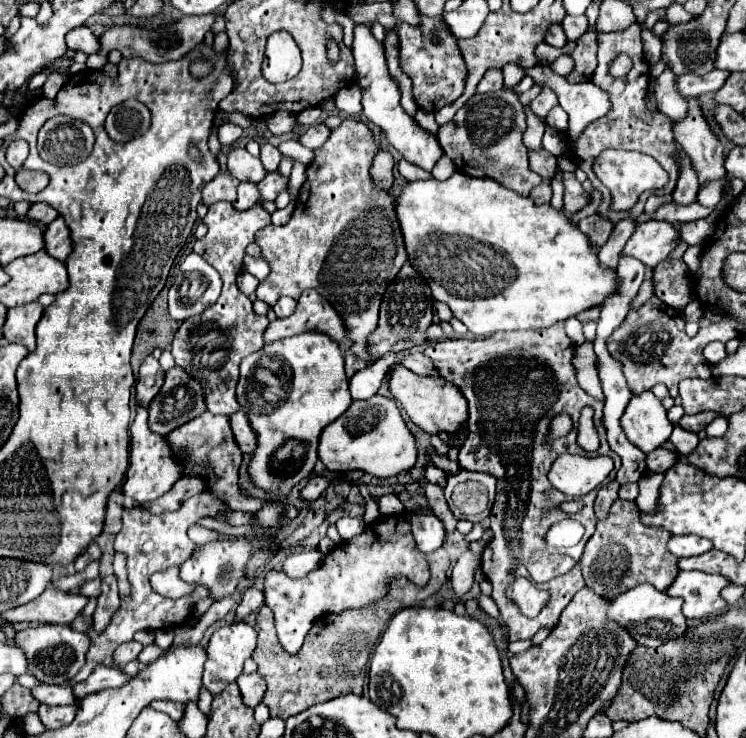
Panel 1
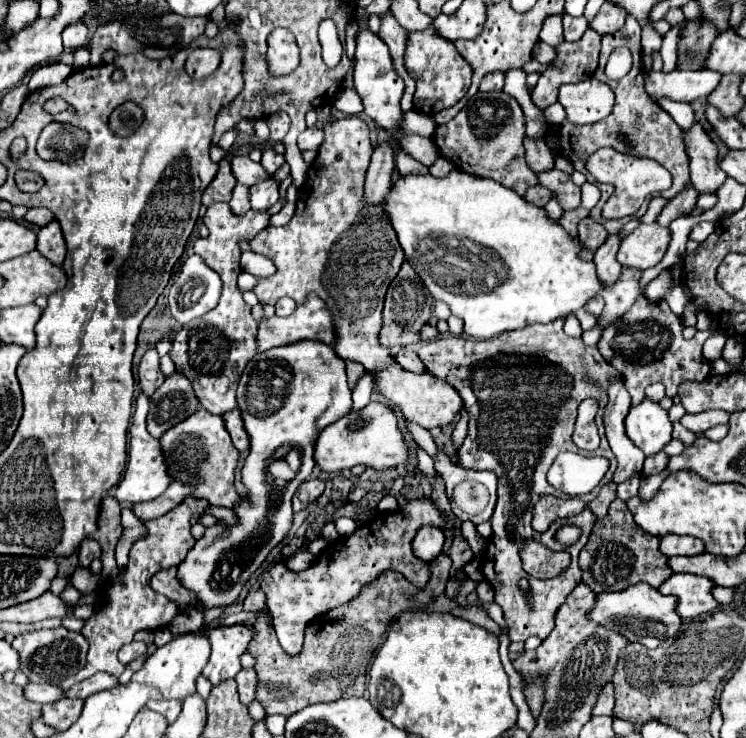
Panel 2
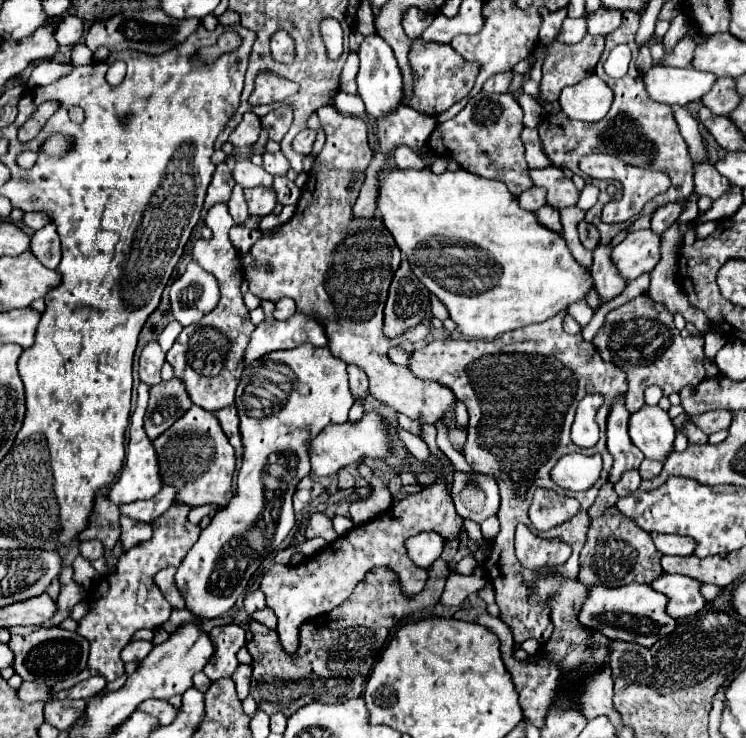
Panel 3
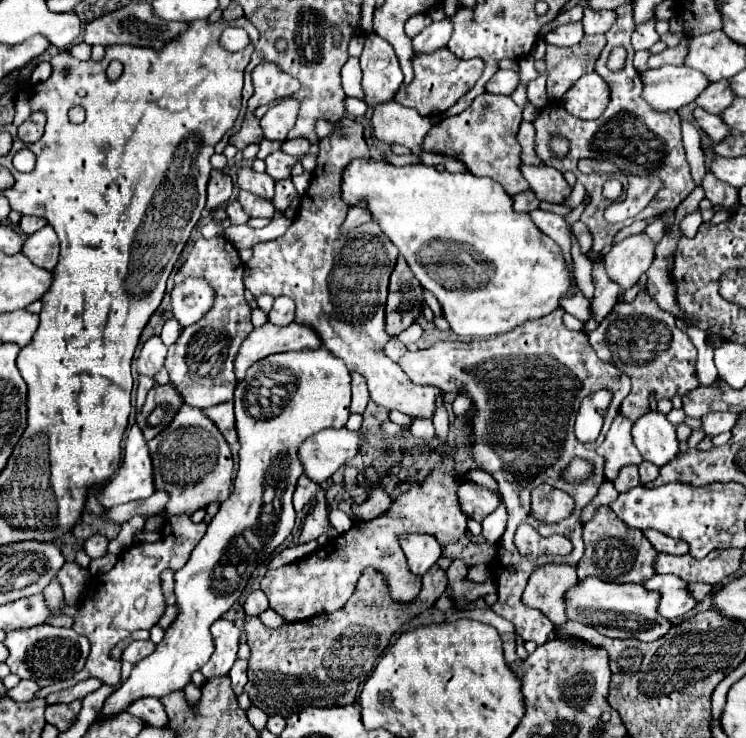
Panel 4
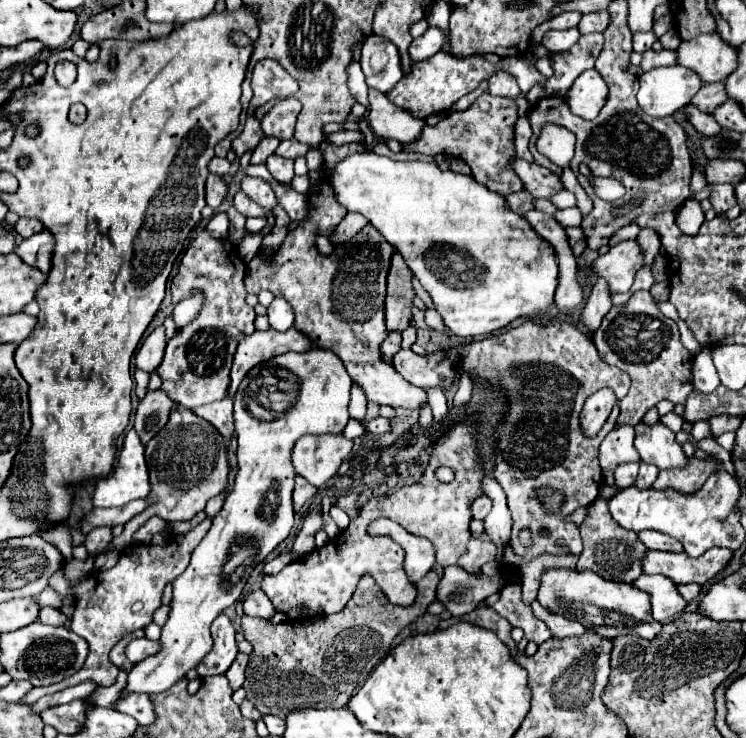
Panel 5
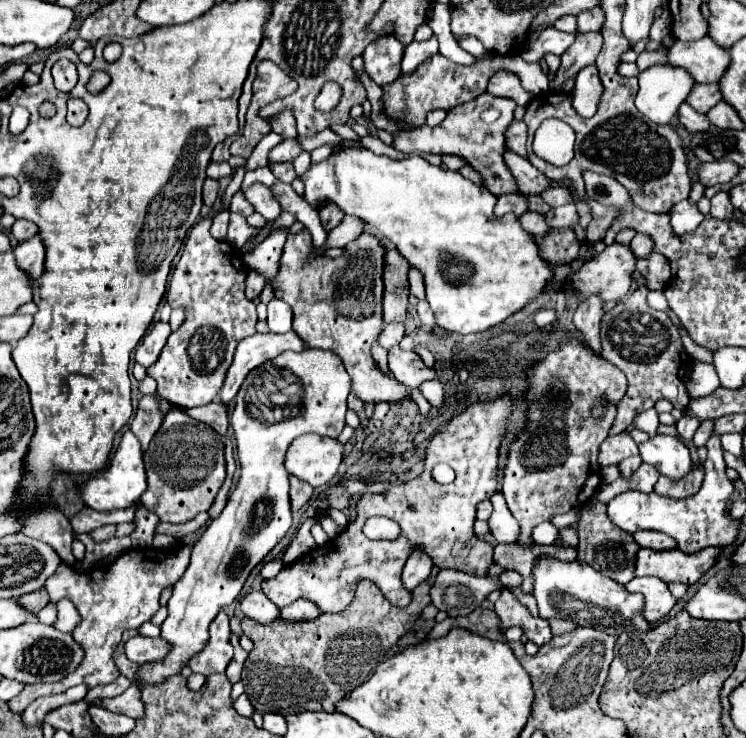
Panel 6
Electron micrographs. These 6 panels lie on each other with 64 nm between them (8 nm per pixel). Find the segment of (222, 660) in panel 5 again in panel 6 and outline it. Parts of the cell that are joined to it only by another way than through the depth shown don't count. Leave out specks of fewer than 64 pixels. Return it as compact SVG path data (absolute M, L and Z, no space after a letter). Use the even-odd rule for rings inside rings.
M220 612L216 616L216 620L212 622L208 646L204 648L204 652L194 656L194 660L188 666L192 668L192 672L210 676L216 672L224 672L226 666L230 664L232 656L234 656L234 648L230 644L228 616L224 612Z

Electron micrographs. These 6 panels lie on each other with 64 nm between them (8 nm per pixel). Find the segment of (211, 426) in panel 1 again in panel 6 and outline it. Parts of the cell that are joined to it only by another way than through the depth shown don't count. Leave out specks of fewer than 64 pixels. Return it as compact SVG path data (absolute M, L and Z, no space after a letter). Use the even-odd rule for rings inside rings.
M172 406L164 416L160 432L156 432L144 452L144 464L148 474L148 492L144 492L140 500L150 512L158 514L162 522L182 524L192 520L198 512L208 510L224 484L224 440L218 432L208 428L208 424L190 418L184 408Z

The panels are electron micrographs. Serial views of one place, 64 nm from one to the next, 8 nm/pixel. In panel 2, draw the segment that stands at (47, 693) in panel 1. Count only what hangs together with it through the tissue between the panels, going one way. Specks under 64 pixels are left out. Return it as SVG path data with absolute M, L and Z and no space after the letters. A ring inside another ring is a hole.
M28 684L24 688L28 700L32 702L38 702L38 704L52 704L52 702L58 702L58 700L64 700L66 694L60 686L54 686L54 684Z

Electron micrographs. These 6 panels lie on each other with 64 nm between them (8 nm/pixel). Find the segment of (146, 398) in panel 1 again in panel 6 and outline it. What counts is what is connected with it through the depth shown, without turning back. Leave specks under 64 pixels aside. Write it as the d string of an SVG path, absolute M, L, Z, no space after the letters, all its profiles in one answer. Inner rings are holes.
M156 322L148 334L142 338L142 342L138 344L136 348L136 362L142 364L144 368L150 368L158 358L160 358L160 352L166 344L166 338L170 336L170 324L166 322Z

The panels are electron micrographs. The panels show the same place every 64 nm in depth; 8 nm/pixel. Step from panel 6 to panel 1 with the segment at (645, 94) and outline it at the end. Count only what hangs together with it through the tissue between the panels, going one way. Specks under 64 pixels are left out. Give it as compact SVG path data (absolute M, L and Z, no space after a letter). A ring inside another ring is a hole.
M714 70L714 72L708 72L706 76L686 74L686 76L676 78L676 84L682 96L700 96L704 100L704 106L708 106L728 76L730 74L724 70Z

